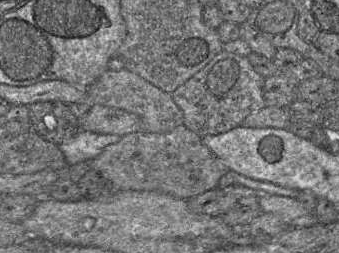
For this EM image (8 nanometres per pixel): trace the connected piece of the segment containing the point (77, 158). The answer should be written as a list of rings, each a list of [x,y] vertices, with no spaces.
[[[80,131],[71,141],[58,145],[69,166],[89,163],[97,157],[108,145],[120,140],[113,134],[98,134],[90,131]]]

